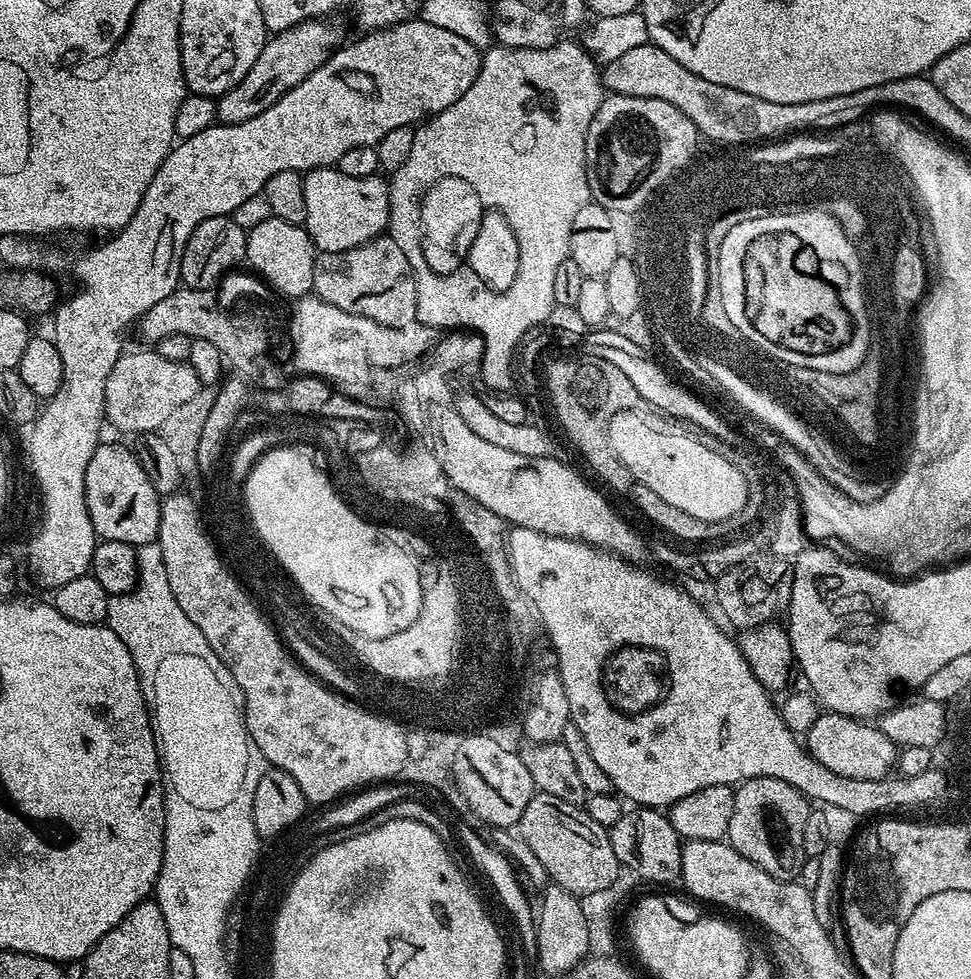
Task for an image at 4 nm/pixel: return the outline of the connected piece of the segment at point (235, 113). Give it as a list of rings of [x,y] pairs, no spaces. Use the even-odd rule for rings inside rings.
[[[328,18],[307,20],[265,39],[262,54],[258,54],[258,62],[250,66],[246,78],[242,78],[242,82],[238,82],[216,100],[217,121],[222,124],[237,124],[246,122],[248,118],[258,118],[258,114],[270,110],[270,106],[274,106],[274,102],[278,102],[278,98],[282,98],[286,90],[298,86],[298,82],[302,82],[304,78],[310,78],[310,74],[314,74],[318,66],[325,64],[345,39],[343,30],[332,22]]]

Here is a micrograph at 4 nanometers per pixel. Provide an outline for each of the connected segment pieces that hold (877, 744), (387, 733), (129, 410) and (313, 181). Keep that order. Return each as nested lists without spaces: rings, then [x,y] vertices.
[[[825,711],[817,716],[814,726],[810,726],[806,734],[806,747],[817,762],[826,766],[826,770],[834,770],[834,774],[842,774],[842,778],[882,780],[898,764],[898,745],[886,738],[875,723],[837,712]]]
[[[184,490],[163,497],[158,543],[162,550],[162,562],[166,562],[166,578],[170,582],[170,590],[174,590],[174,598],[178,598],[178,606],[182,606],[186,618],[190,618],[190,622],[202,630],[202,638],[210,642],[210,650],[218,654],[242,690],[244,721],[250,738],[254,738],[258,750],[262,750],[265,761],[271,767],[290,774],[290,778],[298,782],[298,790],[302,790],[309,805],[328,806],[353,790],[377,782],[388,782],[393,779],[391,776],[401,775],[407,760],[405,725],[385,715],[356,712],[352,704],[344,704],[344,700],[332,700],[332,696],[328,696],[328,692],[325,692],[327,686],[295,658],[270,620],[260,620],[260,616],[252,612],[256,600],[249,595],[245,585],[237,579],[225,557],[218,551],[206,527],[205,517],[204,520],[200,517],[199,506]]]
[[[150,348],[140,352],[130,350],[120,356],[107,379],[105,419],[111,427],[113,425],[130,436],[159,431],[179,406],[194,398],[201,390],[200,379],[192,365],[171,362]]]
[[[333,166],[331,168],[311,168],[303,173],[303,177],[306,190],[306,218],[303,227],[307,228],[317,253],[354,250],[354,246],[362,246],[370,242],[387,229],[390,198],[388,197],[388,180],[383,175],[350,178],[350,174],[342,174],[339,168]]]

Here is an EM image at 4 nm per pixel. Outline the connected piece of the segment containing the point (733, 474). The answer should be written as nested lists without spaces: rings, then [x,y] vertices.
[[[636,410],[618,413],[608,424],[608,441],[616,457],[624,463],[626,470],[630,470],[633,481],[635,481],[641,489],[658,494],[658,498],[662,498],[665,502],[670,502],[670,506],[678,506],[678,510],[686,510],[686,514],[694,514],[694,518],[702,518],[703,520],[725,520],[731,516],[740,516],[741,513],[743,513],[743,508],[746,507],[747,504],[750,504],[750,489],[748,490],[750,484],[749,481],[744,480],[742,472],[740,472],[736,466],[728,462],[726,458],[722,458],[721,455],[714,454],[711,450],[706,450],[705,446],[702,446],[701,443],[696,440],[695,435],[688,434],[688,436],[683,436],[680,432],[659,432],[658,429],[651,428],[639,414],[640,412]]]

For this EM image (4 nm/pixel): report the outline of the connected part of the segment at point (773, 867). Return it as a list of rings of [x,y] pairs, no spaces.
[[[765,776],[750,778],[735,789],[734,810],[726,835],[727,843],[738,850],[742,858],[766,870],[766,874],[779,880],[795,881],[806,859],[802,850],[802,833],[809,811],[808,797],[790,786],[790,782]]]

